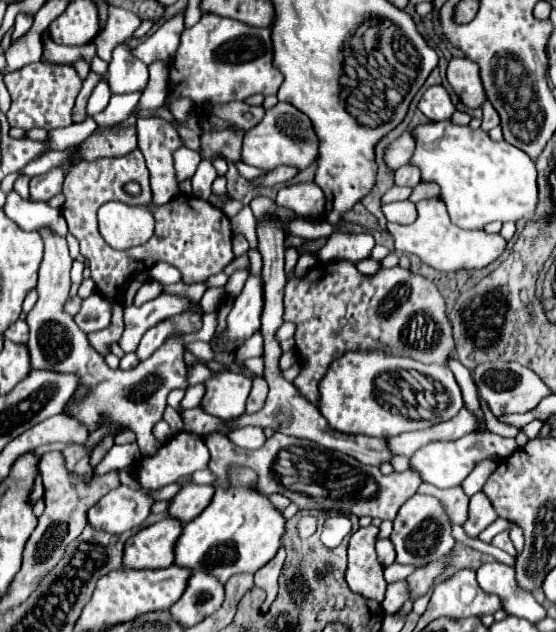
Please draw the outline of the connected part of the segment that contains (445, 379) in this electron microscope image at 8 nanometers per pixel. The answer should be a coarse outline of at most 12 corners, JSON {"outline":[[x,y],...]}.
{"outline":[[431,365],[431,377],[445,387],[449,409],[435,421],[455,417],[463,407],[461,389],[447,367]]}

